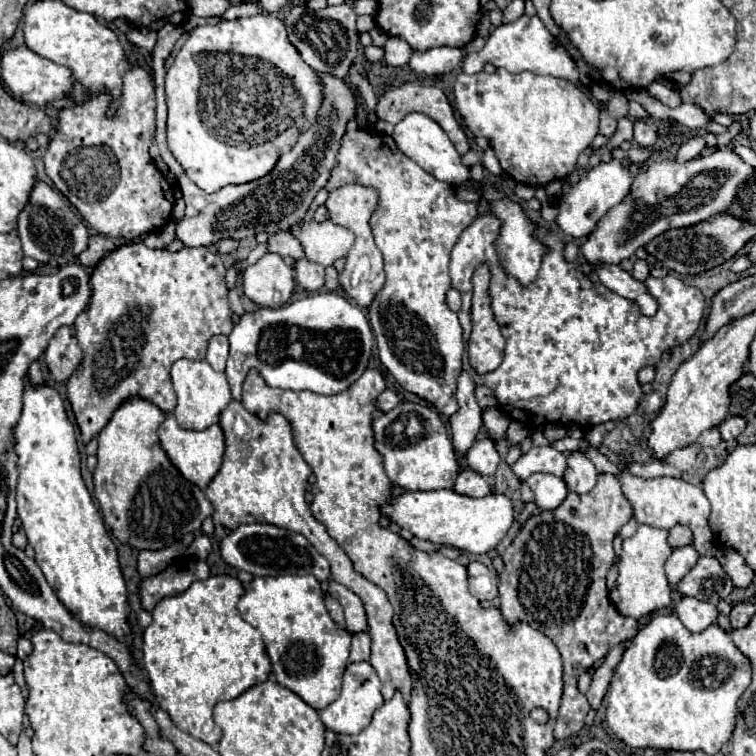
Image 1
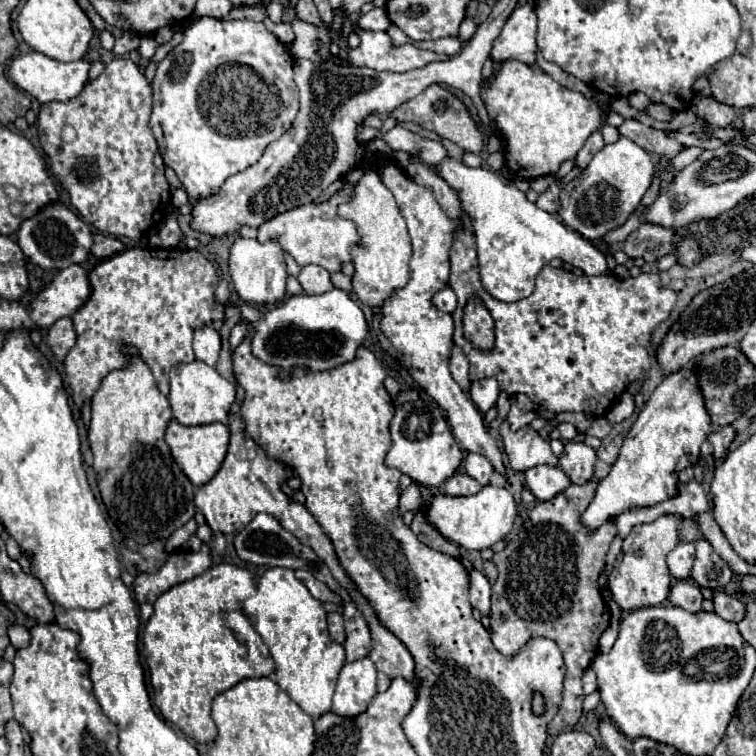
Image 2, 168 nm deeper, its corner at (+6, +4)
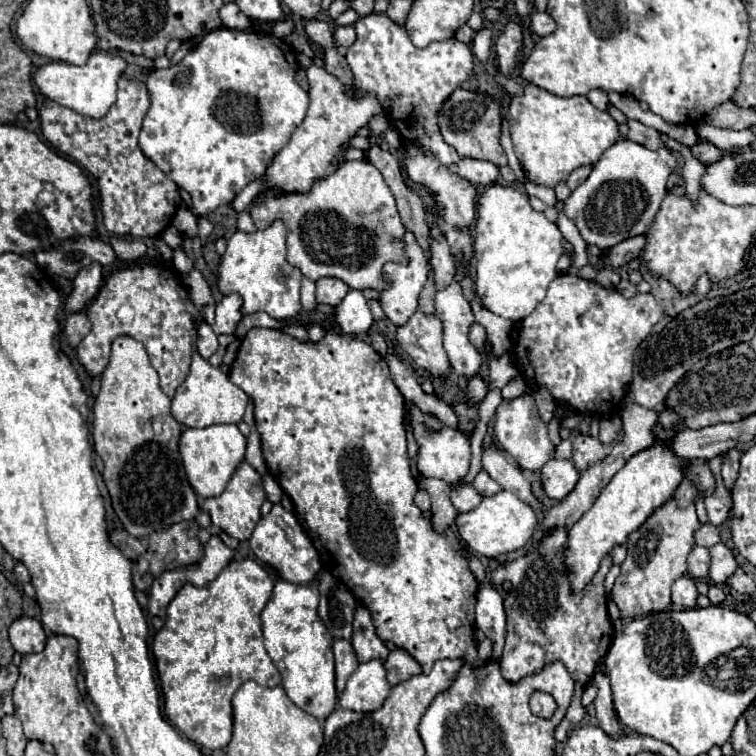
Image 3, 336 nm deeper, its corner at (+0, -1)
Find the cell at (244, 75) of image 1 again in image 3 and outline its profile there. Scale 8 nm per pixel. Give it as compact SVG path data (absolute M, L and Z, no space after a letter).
M220 27L206 33L178 65L156 69L148 75L150 109L140 131L140 151L180 189L188 191L196 215L208 215L216 207L232 203L250 181L262 177L274 155L304 121L308 93L294 77L296 63L296 51L278 37Z

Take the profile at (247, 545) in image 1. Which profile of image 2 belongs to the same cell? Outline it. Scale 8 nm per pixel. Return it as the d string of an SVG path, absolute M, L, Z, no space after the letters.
M258 514L250 524L246 524L244 530L240 530L234 536L234 550L246 564L256 564L256 566L264 566L264 568L282 566L282 568L290 568L290 570L308 570L318 580L326 582L330 590L334 590L334 592L338 590L338 584L332 578L328 566L314 554L314 550L310 546L302 544L294 534L284 530L276 522L276 518L272 518L270 514Z

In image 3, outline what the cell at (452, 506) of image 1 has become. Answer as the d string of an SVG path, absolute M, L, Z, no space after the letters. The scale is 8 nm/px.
M500 491L494 497L484 497L482 503L468 513L460 513L456 517L456 527L460 539L472 549L476 555L484 557L498 557L502 553L516 551L524 547L524 543L532 537L534 527L538 523L538 517L534 509L526 503L522 503L514 493L510 491Z

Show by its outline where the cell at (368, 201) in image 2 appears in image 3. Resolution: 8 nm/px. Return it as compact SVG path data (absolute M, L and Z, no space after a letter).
M406 231L404 241L406 241L406 255L410 261L408 265L388 263L384 267L384 275L392 281L392 287L380 293L382 295L380 305L386 317L396 327L402 327L412 317L412 313L418 309L418 297L420 297L420 291L428 275L424 251L416 243L410 231Z

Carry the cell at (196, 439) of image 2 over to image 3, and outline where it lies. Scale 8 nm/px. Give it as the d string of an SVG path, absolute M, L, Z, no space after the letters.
M218 423L204 429L184 429L180 437L180 455L184 471L190 487L200 499L216 497L226 489L230 477L244 461L244 453L246 453L246 437L240 433L238 425Z

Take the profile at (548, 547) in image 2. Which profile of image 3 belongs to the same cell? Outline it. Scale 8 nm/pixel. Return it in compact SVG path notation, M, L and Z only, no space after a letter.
M556 529L552 533L546 533L538 543L534 543L534 547L524 557L492 571L492 575L500 575L500 579L510 579L514 585L508 597L504 599L508 627L506 647L500 661L502 677L510 683L518 683L522 677L538 673L542 665L562 661L576 683L572 703L562 723L556 727L556 741L564 741L568 737L568 731L572 731L584 719L586 709L580 703L582 691L592 679L598 659L610 649L614 637L614 627L608 617L604 591L604 577L606 571L612 567L612 559L606 557L602 561L598 573L586 585L584 591L572 593L564 573L564 545L566 529Z

